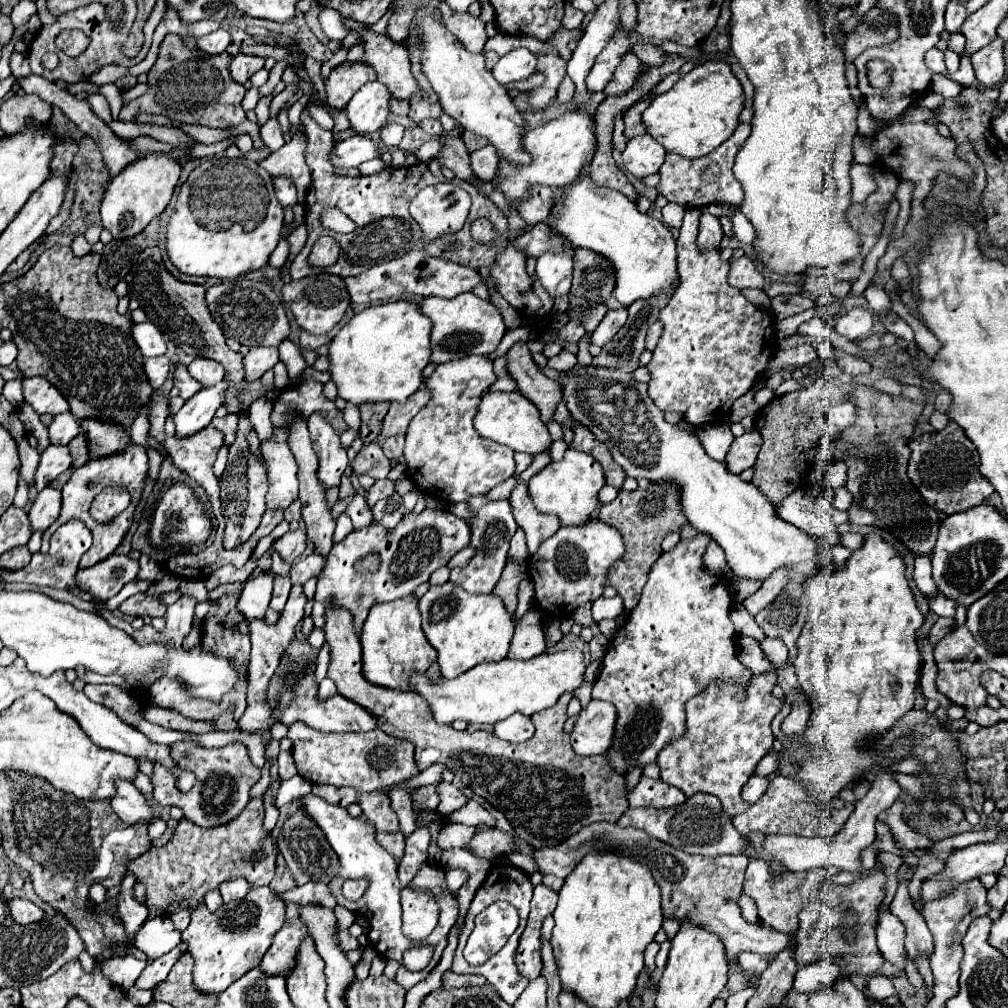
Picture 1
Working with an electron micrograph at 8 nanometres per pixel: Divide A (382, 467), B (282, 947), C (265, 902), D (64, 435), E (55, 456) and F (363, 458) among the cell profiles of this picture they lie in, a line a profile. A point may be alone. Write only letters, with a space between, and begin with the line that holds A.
A F
B
C
D
E

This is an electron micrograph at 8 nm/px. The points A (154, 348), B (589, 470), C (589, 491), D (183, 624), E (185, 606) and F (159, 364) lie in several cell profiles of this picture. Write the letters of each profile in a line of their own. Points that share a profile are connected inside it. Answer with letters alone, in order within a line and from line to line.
A
B C
D E
F

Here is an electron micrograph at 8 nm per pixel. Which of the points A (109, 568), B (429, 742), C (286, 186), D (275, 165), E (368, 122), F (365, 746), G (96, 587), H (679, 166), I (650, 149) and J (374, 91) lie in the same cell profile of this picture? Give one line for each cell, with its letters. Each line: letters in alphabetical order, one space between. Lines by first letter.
A G
B
C
D
E J
F
H
I

